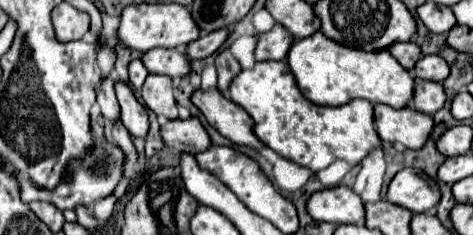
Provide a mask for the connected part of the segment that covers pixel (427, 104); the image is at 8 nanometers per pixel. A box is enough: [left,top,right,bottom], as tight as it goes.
[414,81,446,115]

